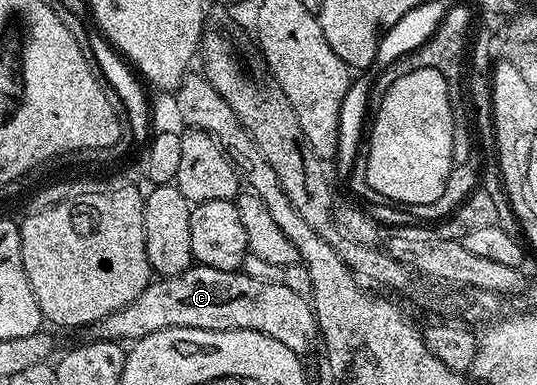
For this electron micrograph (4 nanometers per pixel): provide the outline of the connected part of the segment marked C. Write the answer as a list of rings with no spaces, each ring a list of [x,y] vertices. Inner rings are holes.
[[[192,265],[176,275],[165,275],[148,283],[129,305],[101,317],[86,328],[88,340],[107,339],[126,344],[144,339],[161,329],[188,327],[206,331],[256,331],[289,345],[289,349],[306,353],[320,338],[319,321],[308,297],[293,293],[287,284],[273,279],[258,279],[242,270],[222,271]]]

